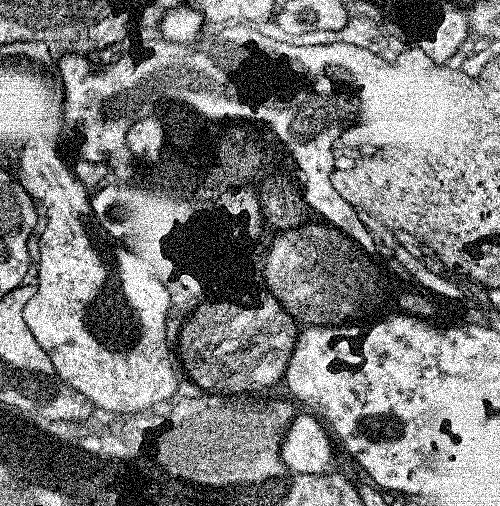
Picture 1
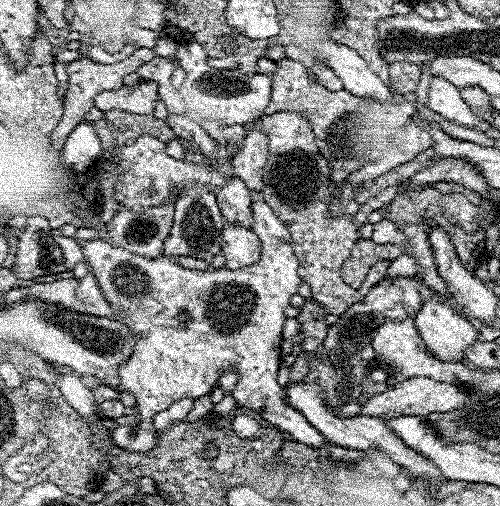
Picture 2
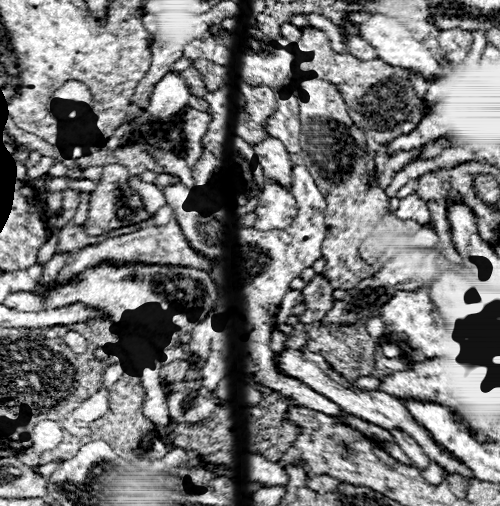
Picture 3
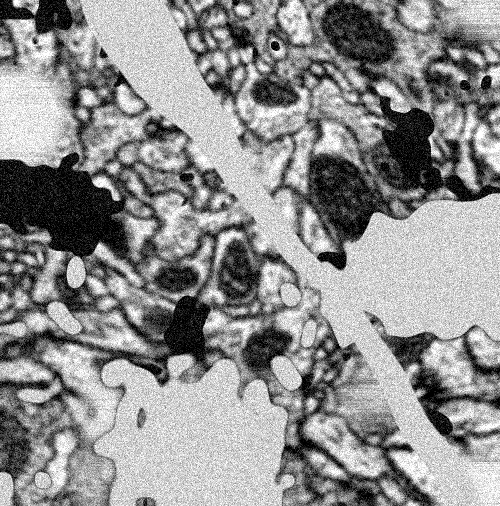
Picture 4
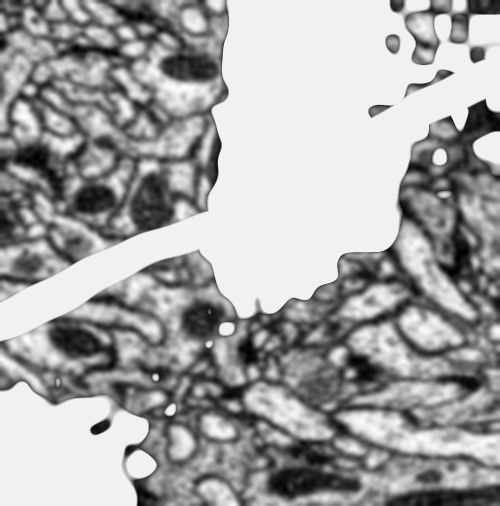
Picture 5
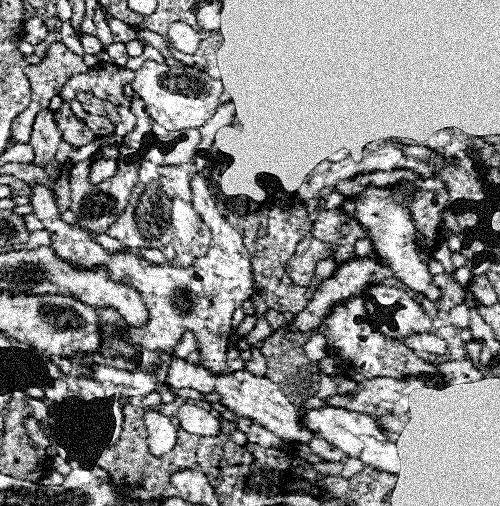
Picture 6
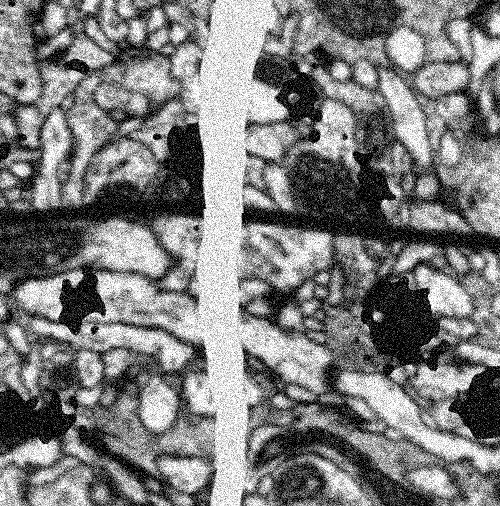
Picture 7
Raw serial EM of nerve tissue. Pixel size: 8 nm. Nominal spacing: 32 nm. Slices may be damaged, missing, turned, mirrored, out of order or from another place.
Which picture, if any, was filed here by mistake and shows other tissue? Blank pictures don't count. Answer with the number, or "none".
1

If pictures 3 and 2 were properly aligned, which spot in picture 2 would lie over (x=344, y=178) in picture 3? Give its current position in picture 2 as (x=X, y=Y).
(x=308, y=206)

